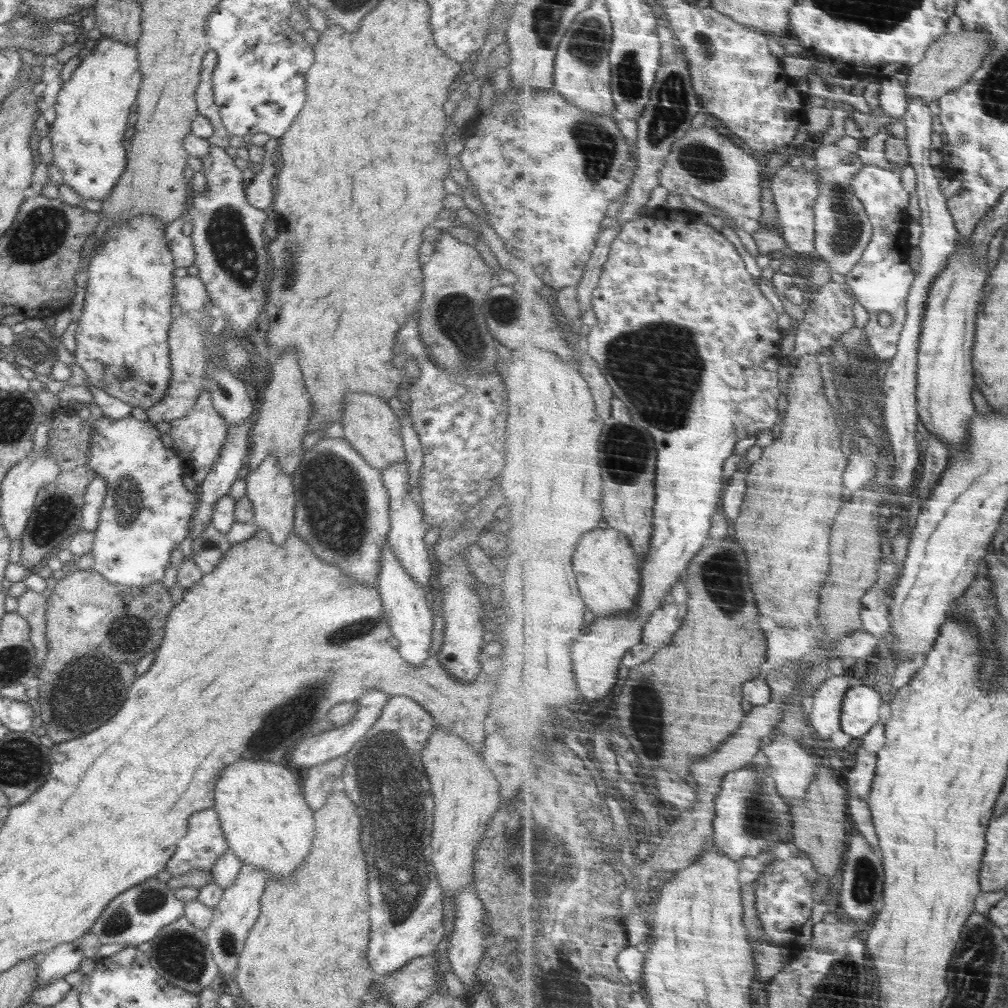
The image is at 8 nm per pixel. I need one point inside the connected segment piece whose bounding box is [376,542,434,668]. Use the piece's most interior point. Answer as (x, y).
(410, 617)

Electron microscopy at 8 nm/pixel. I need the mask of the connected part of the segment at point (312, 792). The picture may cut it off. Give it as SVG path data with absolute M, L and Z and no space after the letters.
M342 759L329 761L312 766L308 771L308 778L304 780L303 795L306 804L314 811L322 808L327 801L327 796L332 792L334 780L343 775L345 764Z

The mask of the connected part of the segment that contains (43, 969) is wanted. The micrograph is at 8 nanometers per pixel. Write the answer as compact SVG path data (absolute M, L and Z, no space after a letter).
M74 943L60 944L42 953L36 957L39 973L33 992L52 979L64 978L66 974L76 972L79 970L80 962L84 959L80 946Z

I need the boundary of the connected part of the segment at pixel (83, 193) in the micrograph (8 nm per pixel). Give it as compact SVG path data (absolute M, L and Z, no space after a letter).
M102 35L96 48L82 55L82 62L74 70L70 79L63 83L54 104L57 117L50 124L52 125L50 140L52 160L61 170L64 184L78 193L80 200L78 205L83 205L86 200L102 202L108 199L126 166L127 150L124 149L122 140L129 125L130 108L137 99L142 74L137 60L137 50L122 43Z

